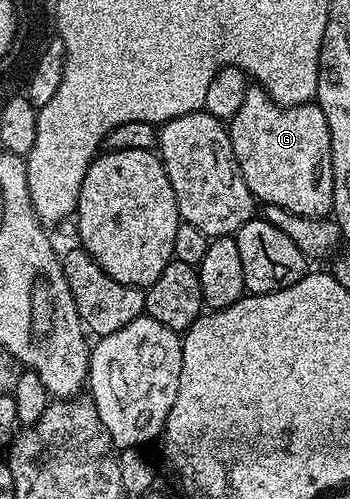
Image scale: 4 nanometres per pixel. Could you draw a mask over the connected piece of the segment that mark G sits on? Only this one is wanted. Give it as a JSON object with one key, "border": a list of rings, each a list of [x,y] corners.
{"border":[[[261,87],[247,88],[240,109],[228,122],[231,151],[237,171],[251,194],[263,206],[275,204],[284,211],[313,218],[325,218],[334,204],[334,180],[330,175],[330,136],[324,111],[317,103],[304,105],[277,105]]]}

